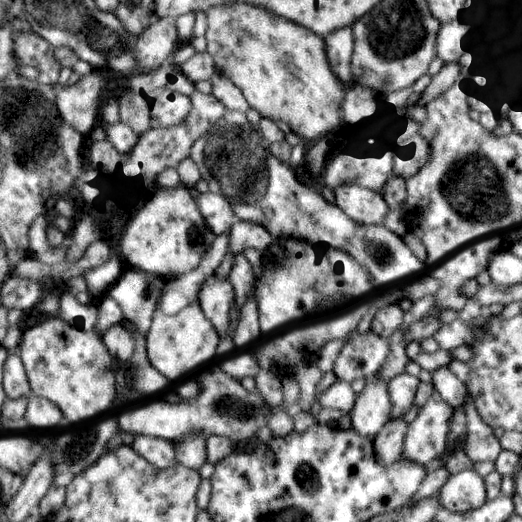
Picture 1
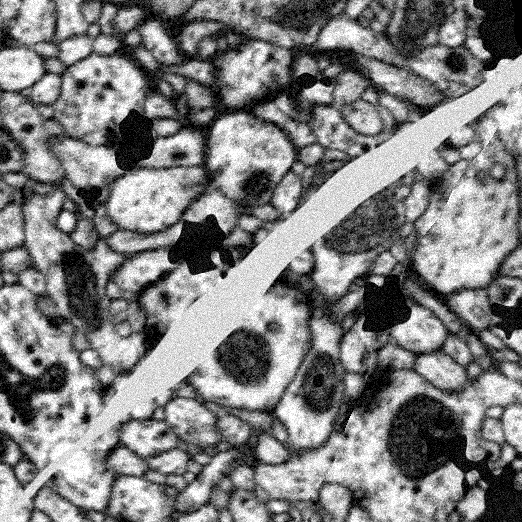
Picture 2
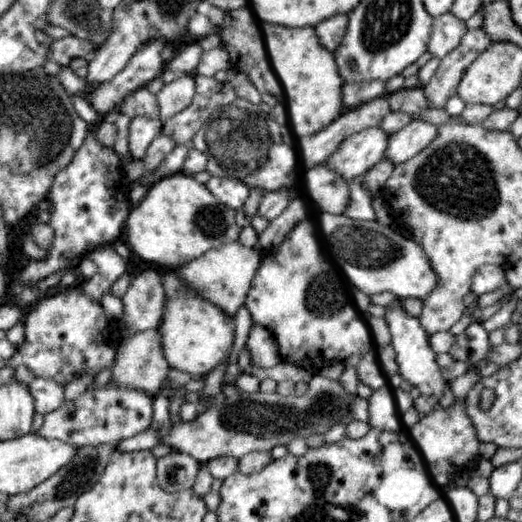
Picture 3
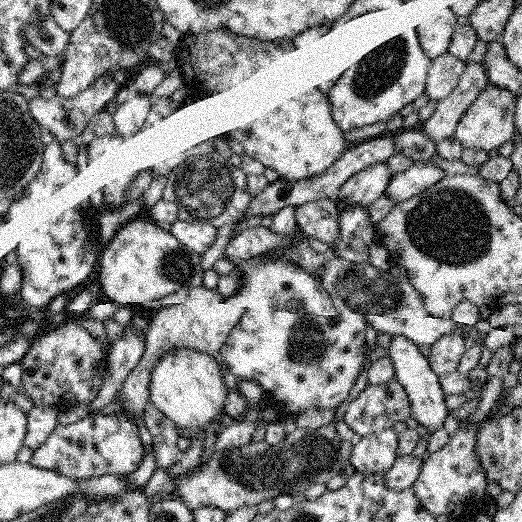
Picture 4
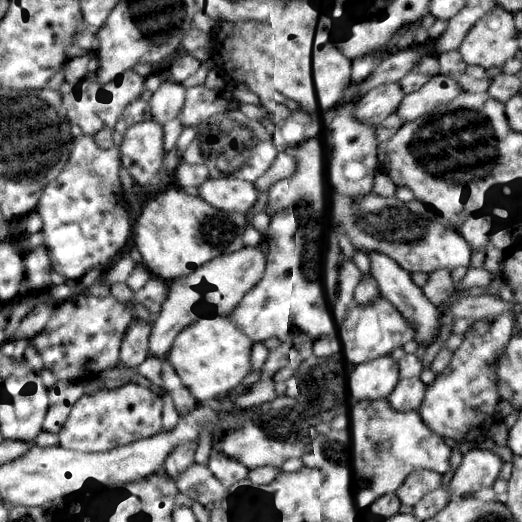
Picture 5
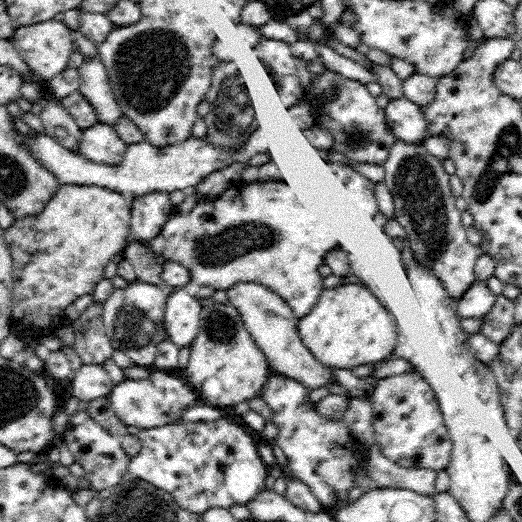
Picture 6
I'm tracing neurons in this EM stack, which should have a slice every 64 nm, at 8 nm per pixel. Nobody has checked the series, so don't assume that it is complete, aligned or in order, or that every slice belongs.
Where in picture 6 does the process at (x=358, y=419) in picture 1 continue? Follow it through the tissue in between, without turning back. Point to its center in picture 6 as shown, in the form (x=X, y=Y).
(x=408, y=120)

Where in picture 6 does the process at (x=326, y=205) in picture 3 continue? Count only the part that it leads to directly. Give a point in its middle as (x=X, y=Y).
(x=150, y=211)

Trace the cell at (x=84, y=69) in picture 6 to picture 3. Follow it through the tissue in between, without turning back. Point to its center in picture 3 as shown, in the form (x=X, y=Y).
(x=402, y=146)

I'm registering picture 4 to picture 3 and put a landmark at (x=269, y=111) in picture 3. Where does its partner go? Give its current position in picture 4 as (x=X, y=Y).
(x=240, y=162)

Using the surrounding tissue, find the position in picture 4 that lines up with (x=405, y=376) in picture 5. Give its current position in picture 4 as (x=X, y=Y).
(x=405, y=450)

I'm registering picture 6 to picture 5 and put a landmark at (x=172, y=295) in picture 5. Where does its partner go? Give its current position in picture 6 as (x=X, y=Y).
(x=283, y=371)

